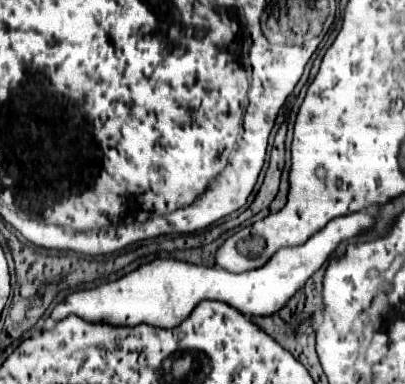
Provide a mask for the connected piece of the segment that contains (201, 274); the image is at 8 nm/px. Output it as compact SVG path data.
M375 210L355 212L341 218L331 220L325 228L313 234L303 246L281 248L275 256L257 270L249 270L243 274L231 274L227 270L219 270L213 266L195 266L173 258L159 258L151 264L145 264L127 276L103 284L93 290L81 290L67 296L67 300L51 312L55 322L75 314L93 324L109 324L109 326L139 326L149 324L157 328L175 328L181 324L193 308L203 300L219 300L231 304L245 316L271 316L279 312L293 296L303 288L303 284L329 260L329 256L337 250L337 246L345 240L367 234L375 228Z

